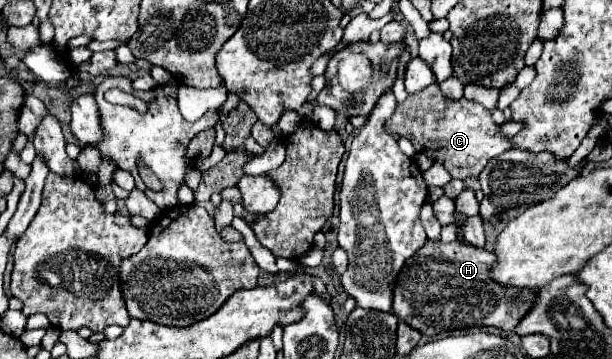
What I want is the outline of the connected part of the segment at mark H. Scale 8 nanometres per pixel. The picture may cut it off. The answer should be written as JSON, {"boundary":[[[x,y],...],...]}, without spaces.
{"boundary":[[[426,242],[414,258],[406,262],[394,288],[394,314],[428,336],[444,336],[452,330],[472,328],[500,328],[512,332],[518,320],[530,312],[538,290],[502,288],[490,280],[490,268],[494,268],[496,256],[484,248],[474,248],[464,242]]]}

